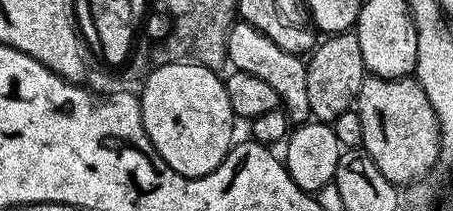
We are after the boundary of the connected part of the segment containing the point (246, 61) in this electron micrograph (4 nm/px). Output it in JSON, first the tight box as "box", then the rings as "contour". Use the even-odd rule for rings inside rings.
{"box":[226,19,311,125],"contour":[[[241,19],[235,20],[226,40],[226,55],[229,64],[239,73],[256,75],[256,79],[264,79],[272,91],[276,91],[281,108],[294,125],[304,125],[311,120],[307,96],[306,64],[297,53],[284,51],[284,47],[276,47],[268,35],[264,35],[256,27]]]}

